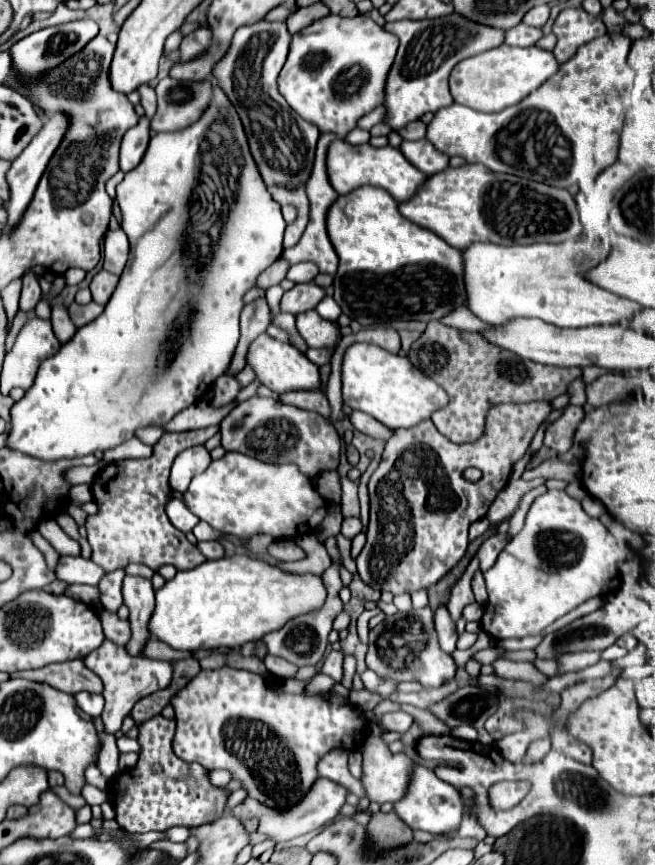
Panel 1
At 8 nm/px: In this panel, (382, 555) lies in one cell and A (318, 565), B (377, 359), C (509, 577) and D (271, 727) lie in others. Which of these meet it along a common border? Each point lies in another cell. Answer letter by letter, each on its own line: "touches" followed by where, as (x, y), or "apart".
A: apart
B: touches (411, 426)
C: apart
D: apart

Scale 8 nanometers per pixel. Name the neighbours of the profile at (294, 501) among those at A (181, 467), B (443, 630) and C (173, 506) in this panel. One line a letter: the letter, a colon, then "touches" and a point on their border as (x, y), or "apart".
A: touches (196, 475)
B: apart
C: touches (191, 510)

